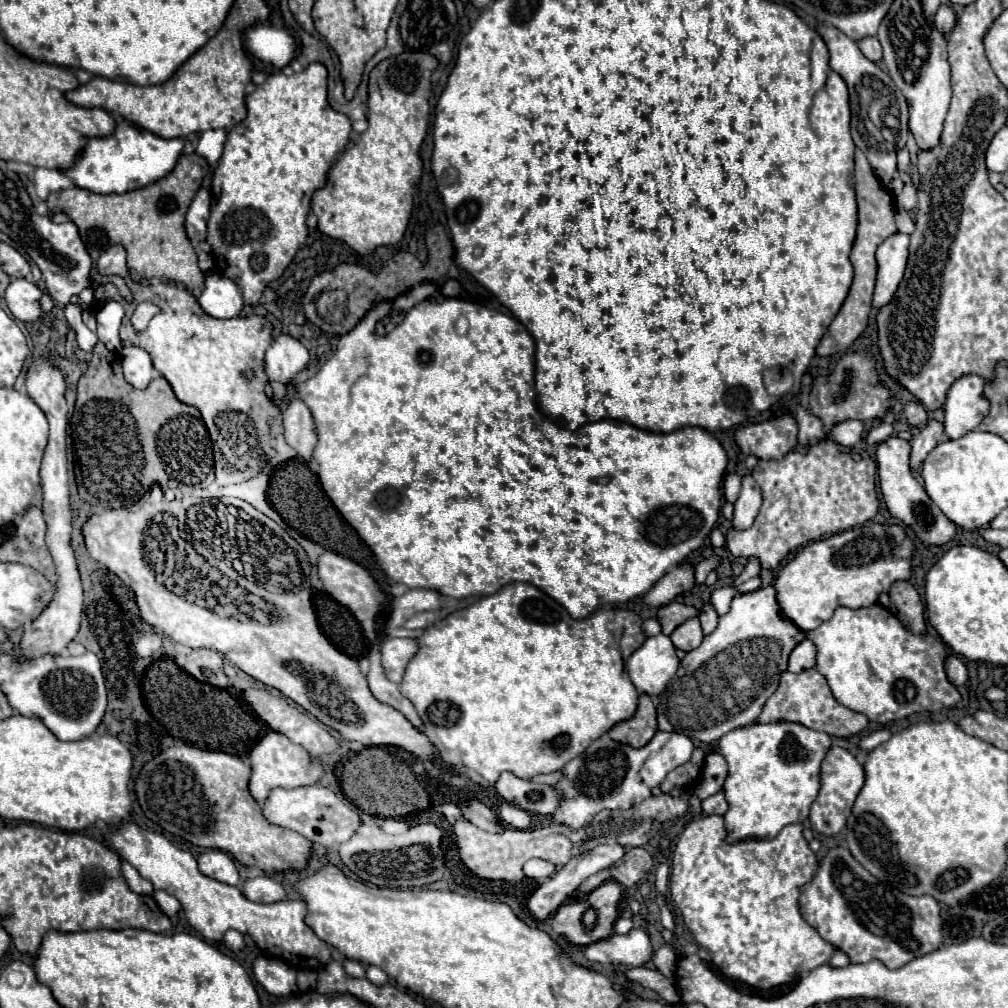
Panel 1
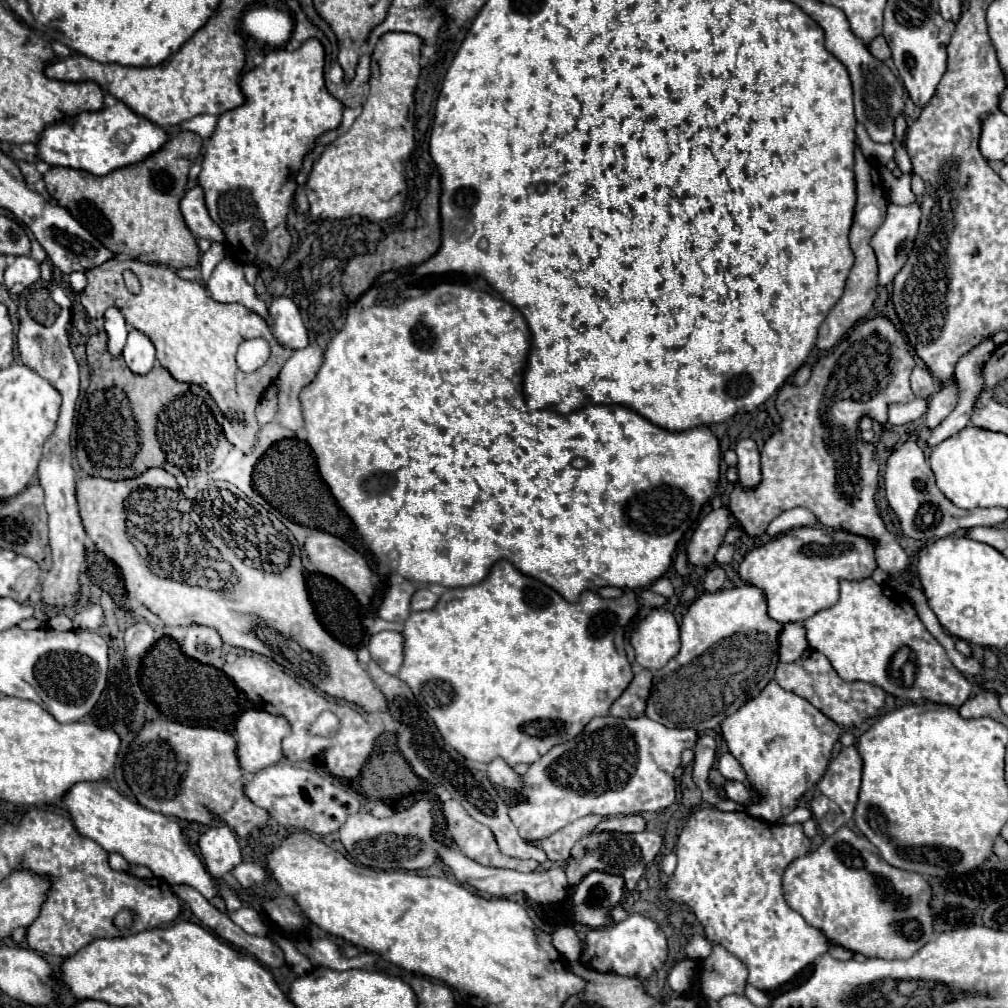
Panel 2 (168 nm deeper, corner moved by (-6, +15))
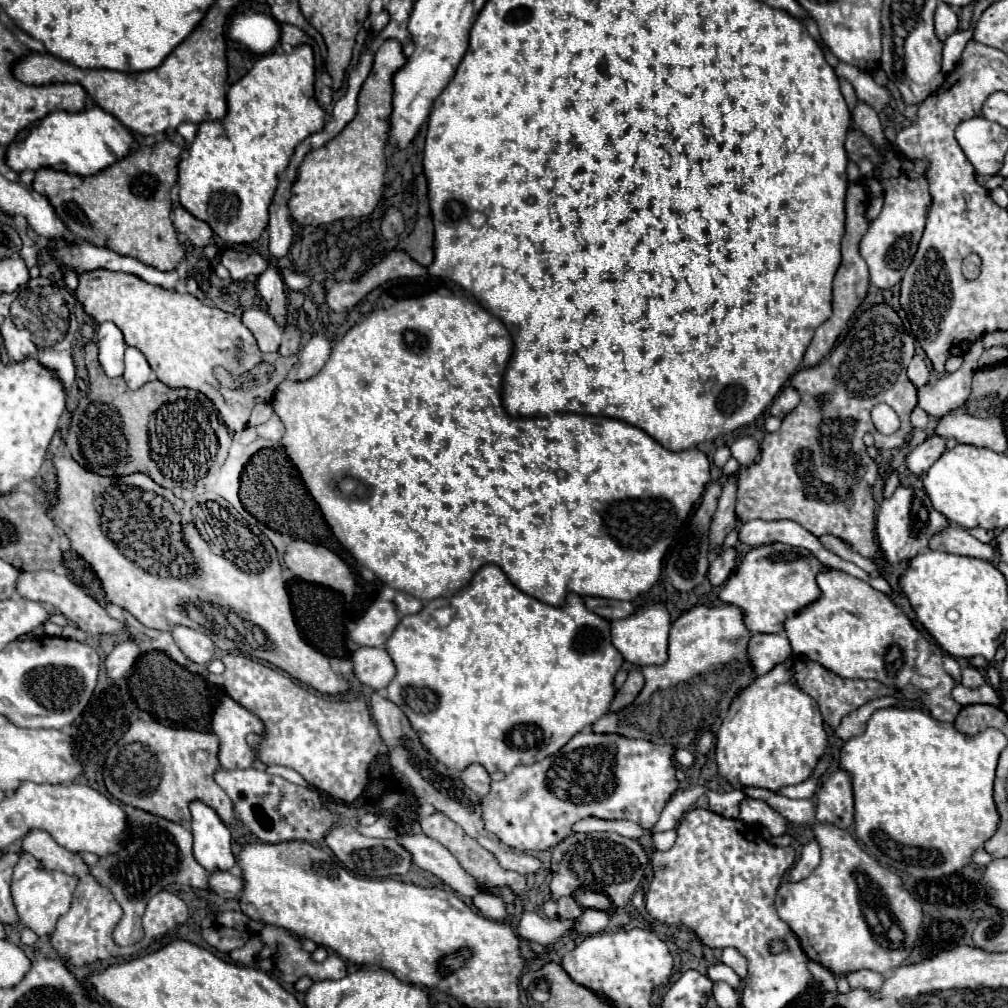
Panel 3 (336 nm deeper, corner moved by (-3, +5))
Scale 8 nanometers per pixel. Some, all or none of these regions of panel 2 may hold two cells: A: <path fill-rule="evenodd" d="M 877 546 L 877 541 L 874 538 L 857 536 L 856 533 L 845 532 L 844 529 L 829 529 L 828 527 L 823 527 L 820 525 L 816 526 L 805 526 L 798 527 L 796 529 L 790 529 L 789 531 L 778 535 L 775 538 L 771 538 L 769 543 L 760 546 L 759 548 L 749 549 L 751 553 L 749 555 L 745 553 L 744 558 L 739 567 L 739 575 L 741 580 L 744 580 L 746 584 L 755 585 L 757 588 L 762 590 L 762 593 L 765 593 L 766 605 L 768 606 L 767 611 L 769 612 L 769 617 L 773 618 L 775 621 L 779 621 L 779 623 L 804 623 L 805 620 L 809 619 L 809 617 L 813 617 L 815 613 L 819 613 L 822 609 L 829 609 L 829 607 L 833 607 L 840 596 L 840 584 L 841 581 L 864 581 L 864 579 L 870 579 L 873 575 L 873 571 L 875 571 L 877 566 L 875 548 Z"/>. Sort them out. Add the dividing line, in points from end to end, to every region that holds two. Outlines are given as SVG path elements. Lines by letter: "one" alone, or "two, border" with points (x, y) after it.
A: one

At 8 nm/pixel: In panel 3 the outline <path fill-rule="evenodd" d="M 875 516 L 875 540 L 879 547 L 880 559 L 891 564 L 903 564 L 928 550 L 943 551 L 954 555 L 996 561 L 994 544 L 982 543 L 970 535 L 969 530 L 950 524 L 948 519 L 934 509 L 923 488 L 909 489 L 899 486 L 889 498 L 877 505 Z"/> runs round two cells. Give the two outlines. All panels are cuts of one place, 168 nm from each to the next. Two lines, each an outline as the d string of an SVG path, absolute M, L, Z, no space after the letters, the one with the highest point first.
M899 486L889 498L877 505L875 516L875 540L879 547L880 559L891 564L903 564L929 550L928 542L934 534L951 525L948 519L934 509L923 488L909 489Z
M948 525L934 534L928 542L929 550L943 551L954 555L996 561L997 550L994 544L982 543L970 535L969 530L959 525Z

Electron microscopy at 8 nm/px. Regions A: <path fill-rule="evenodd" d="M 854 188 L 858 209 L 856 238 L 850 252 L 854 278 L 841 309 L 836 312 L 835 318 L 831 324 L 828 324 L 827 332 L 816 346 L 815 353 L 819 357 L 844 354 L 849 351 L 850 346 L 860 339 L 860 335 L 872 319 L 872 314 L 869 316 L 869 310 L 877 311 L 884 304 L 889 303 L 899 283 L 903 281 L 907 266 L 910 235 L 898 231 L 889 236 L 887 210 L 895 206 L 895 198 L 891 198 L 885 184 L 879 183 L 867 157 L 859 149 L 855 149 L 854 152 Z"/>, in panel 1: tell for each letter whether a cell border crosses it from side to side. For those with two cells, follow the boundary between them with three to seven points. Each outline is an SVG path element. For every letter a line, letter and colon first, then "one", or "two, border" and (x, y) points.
A: two, border (889, 236), (874, 251), (876, 271), (871, 297), (873, 309)

